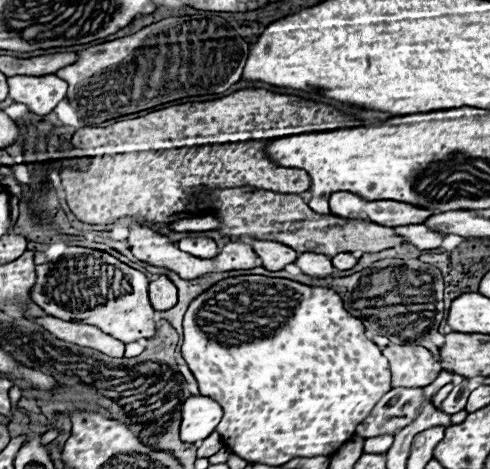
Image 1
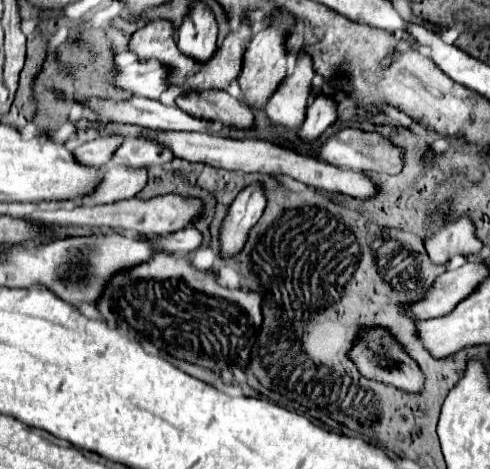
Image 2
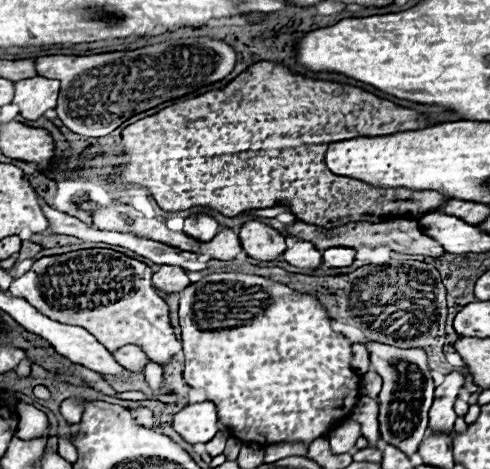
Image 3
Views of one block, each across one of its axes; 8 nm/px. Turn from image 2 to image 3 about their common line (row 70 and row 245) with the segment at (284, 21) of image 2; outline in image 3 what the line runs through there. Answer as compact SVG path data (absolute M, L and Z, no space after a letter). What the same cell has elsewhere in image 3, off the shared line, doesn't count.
M256 220L242 224L240 242L246 254L256 260L274 260L286 250L284 236L272 226L256 222Z

